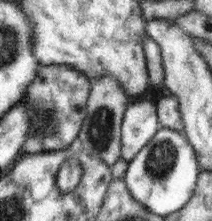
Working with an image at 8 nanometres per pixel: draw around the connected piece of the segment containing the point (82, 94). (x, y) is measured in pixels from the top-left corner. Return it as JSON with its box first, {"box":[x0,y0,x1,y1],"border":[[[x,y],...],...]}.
{"box":[19,65,91,154],"border":[[[43,65],[38,69],[38,75],[19,102],[31,120],[31,130],[28,130],[22,154],[56,151],[76,145],[82,120],[87,116],[86,106],[91,84],[87,75],[71,70],[66,65]]]}

